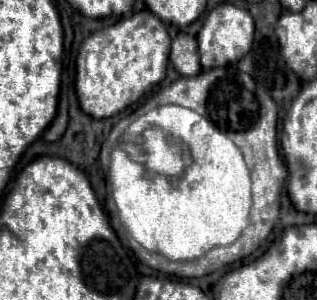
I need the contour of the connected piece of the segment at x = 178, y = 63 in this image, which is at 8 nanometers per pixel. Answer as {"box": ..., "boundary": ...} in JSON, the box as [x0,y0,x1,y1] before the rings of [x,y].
{"box":[170,33,200,77],"boundary":[[[178,33],[178,37],[172,41],[172,53],[170,61],[174,69],[184,77],[198,75],[200,69],[200,57],[198,57],[198,43],[192,35]]]}

